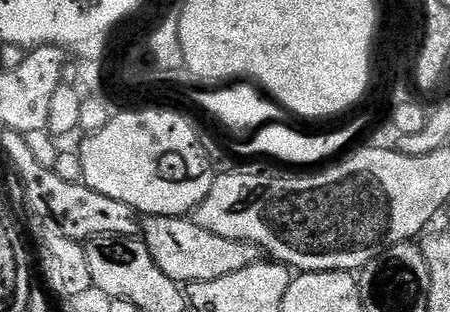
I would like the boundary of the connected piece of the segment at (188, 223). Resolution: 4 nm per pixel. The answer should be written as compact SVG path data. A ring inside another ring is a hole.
M147 216L141 221L140 236L156 266L160 266L168 278L186 286L195 280L224 278L224 274L232 274L236 270L244 270L244 266L259 263L264 256L262 249L254 244L220 238L186 216Z

